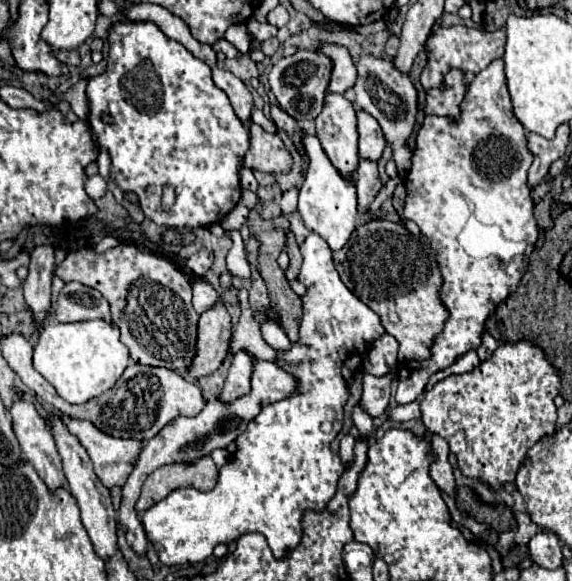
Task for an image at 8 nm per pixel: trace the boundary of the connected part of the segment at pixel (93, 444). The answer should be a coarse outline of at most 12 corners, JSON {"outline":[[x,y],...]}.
{"outline":[[68,419],[106,489],[124,487],[142,443]]}

